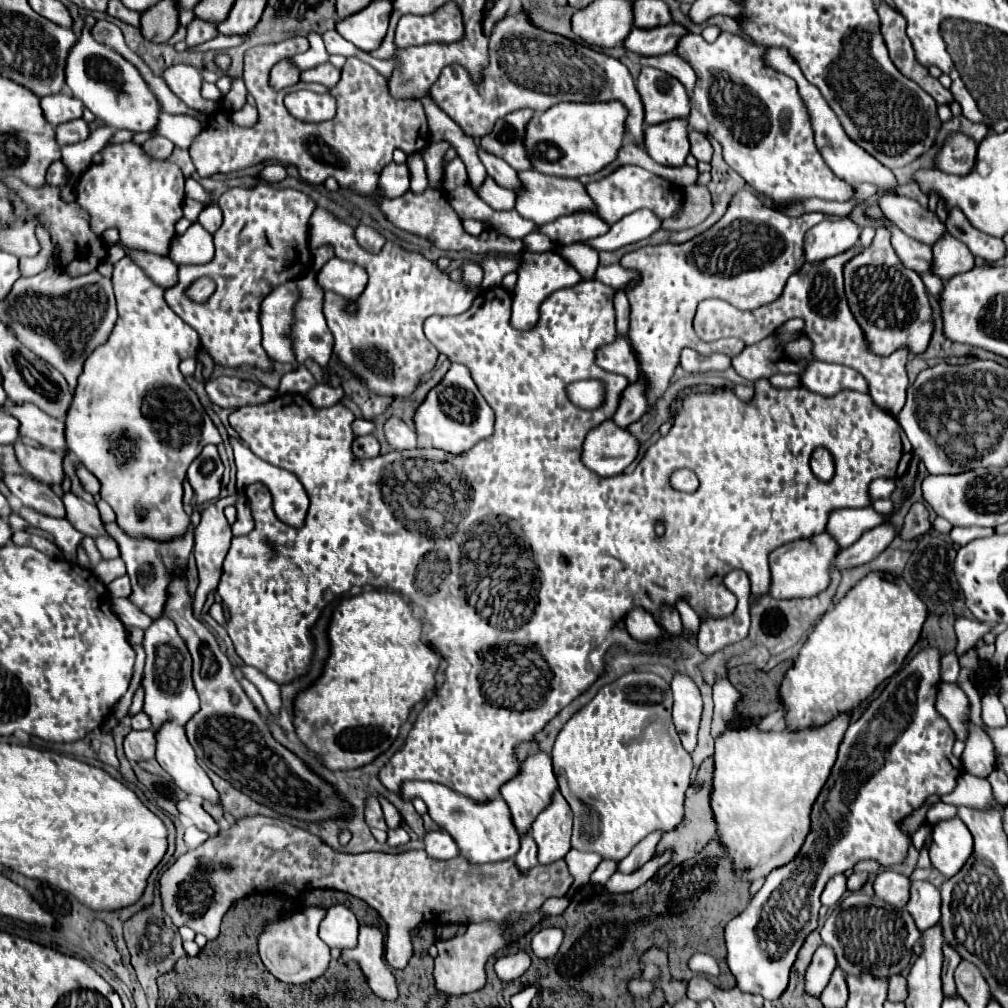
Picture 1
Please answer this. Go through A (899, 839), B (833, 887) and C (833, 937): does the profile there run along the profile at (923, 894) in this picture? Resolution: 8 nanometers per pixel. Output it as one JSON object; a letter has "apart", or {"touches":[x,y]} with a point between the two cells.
{"A":"apart","B":"apart","C":{"touches":[913,920]}}

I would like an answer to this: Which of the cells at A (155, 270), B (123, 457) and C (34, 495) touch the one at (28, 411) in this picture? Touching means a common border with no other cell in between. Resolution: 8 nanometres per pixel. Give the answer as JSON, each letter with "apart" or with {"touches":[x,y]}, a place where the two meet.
{"A":"apart","B":{"touches":[64,435]},"C":"apart"}

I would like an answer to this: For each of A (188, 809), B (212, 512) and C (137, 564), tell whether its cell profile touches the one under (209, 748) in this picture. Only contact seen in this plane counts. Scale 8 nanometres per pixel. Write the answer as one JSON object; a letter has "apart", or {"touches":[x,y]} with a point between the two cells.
{"A":"apart","B":{"touches":[193,611]},"C":{"touches":[167,587]}}

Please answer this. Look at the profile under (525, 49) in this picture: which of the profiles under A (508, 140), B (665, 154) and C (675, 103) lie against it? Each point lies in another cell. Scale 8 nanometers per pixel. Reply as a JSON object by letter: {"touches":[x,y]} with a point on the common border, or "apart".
{"A":{"touches":[504,116]},"B":{"touches":[643,135]},"C":{"touches":[641,102]}}

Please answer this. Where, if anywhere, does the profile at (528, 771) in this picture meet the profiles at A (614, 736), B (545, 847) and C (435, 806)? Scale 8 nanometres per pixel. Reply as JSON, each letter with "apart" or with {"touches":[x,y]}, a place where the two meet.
{"A":{"touches":[553,772]},"B":{"touches":[541,811]},"C":{"touches":[510,815]}}

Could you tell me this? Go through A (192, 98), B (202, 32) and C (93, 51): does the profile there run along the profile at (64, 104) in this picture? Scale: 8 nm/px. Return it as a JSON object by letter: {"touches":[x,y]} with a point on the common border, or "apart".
{"A":"apart","B":"apart","C":{"touches":[75,98]}}

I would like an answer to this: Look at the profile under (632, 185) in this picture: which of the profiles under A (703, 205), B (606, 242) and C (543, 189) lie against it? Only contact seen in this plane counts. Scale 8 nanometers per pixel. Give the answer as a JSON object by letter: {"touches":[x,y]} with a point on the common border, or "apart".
{"A":{"touches":[681,209]},"B":{"touches":[638,210]},"C":{"touches":[590,198]}}

